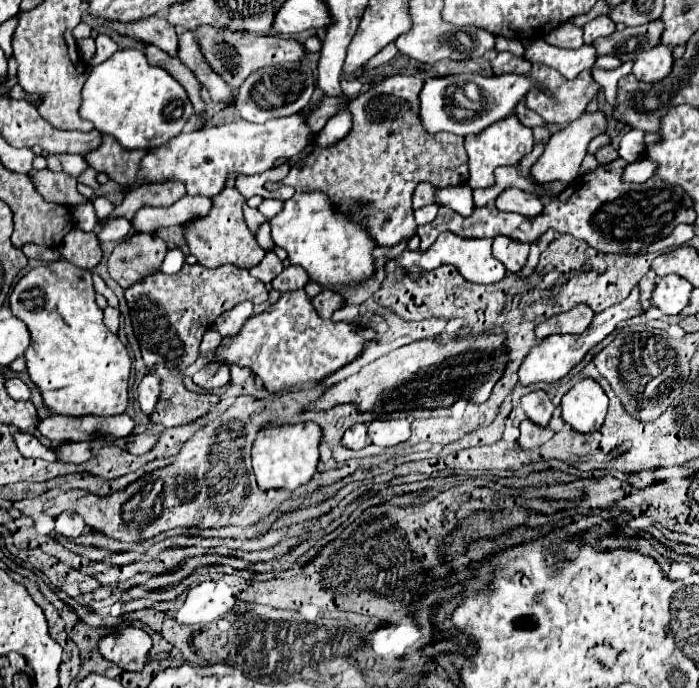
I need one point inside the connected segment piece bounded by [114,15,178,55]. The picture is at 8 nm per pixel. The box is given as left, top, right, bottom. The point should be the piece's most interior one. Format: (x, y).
(155, 30)

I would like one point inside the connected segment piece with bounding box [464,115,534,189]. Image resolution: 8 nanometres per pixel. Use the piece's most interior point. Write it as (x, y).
(505, 143)

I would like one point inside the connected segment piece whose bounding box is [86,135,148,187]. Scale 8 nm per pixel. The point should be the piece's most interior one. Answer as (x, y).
(118, 163)

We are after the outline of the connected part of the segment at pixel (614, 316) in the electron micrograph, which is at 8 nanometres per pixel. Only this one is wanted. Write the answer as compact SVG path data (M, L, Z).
M638 287L632 289L632 293L622 301L622 303L616 303L608 309L604 309L600 315L594 317L594 321L590 323L588 331L584 331L582 335L548 335L544 337L538 345L534 345L530 349L530 353L524 357L524 363L520 365L520 383L522 385L530 385L530 383L536 383L536 381L558 381L562 379L576 363L582 361L582 357L588 353L588 349L592 345L596 345L598 341L602 341L610 331L614 331L618 327L620 321L628 319L628 317L634 317L642 313L642 307L638 303Z

